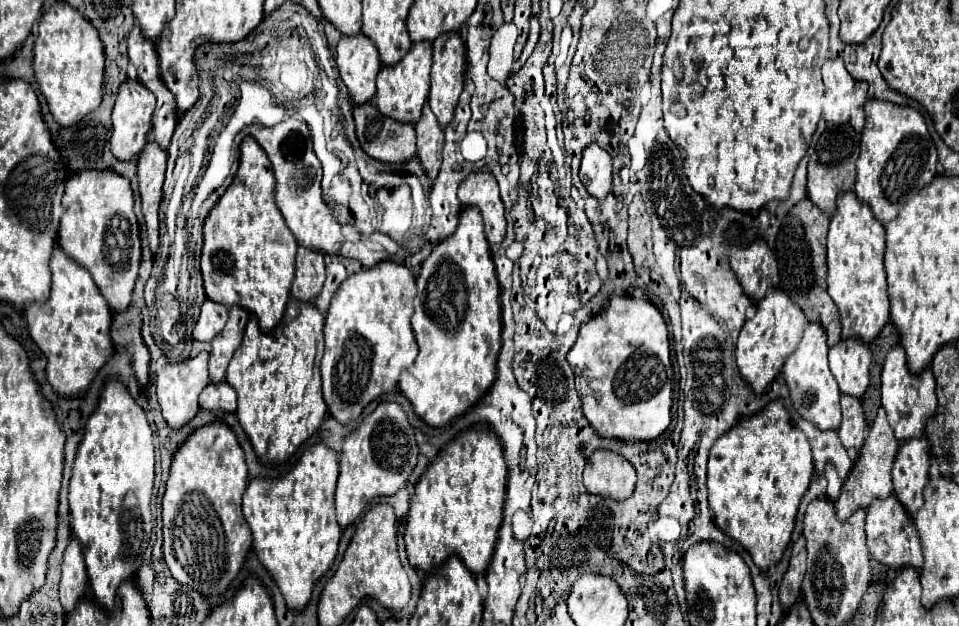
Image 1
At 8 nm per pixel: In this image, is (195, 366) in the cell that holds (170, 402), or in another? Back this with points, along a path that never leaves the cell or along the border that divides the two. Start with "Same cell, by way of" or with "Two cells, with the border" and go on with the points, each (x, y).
Same cell, by way of (183, 387)

